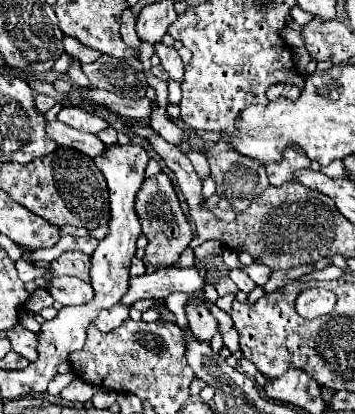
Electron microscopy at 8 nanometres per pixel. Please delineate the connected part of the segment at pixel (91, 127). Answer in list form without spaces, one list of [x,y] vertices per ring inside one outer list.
[[[63,106],[61,112],[57,114],[57,120],[75,130],[83,130],[83,132],[91,132],[91,134],[97,134],[99,130],[107,128],[107,122],[103,118],[89,114],[77,106]]]

